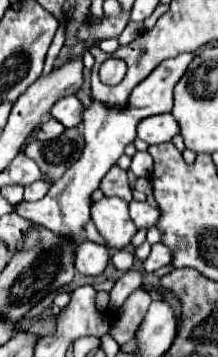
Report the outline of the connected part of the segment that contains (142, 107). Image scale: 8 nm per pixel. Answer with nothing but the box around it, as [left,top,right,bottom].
[16,54,194,246]

